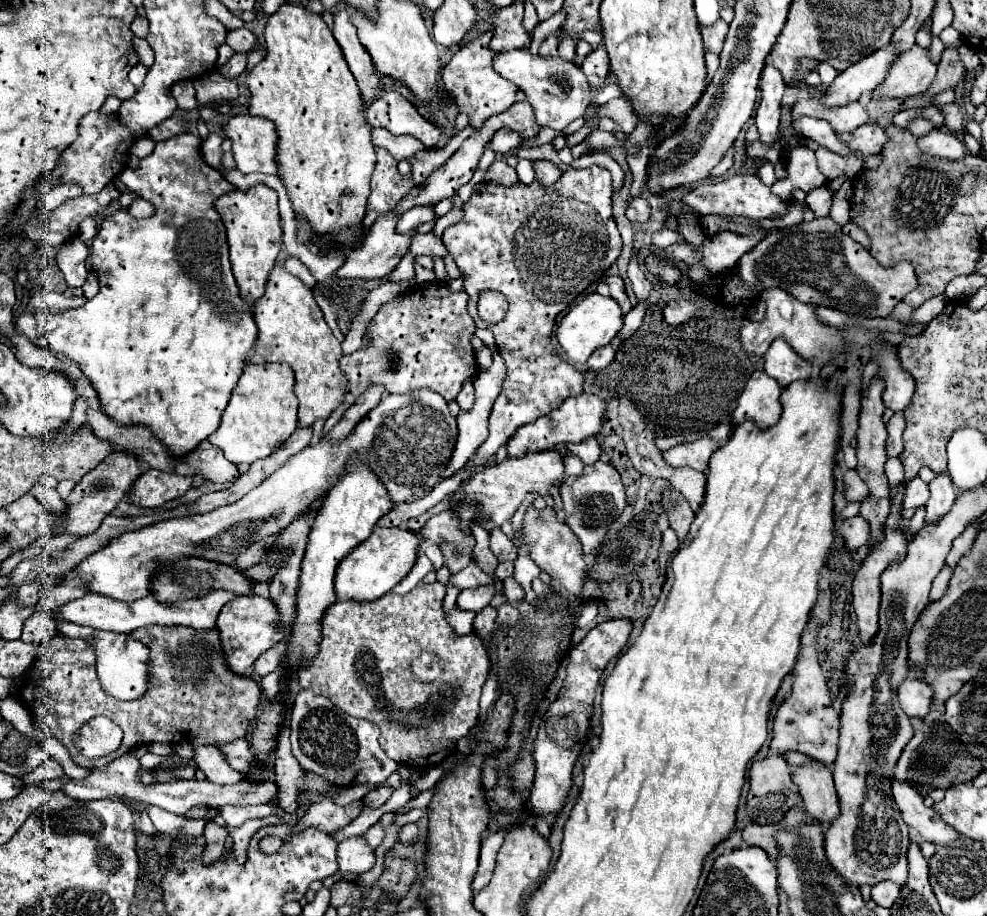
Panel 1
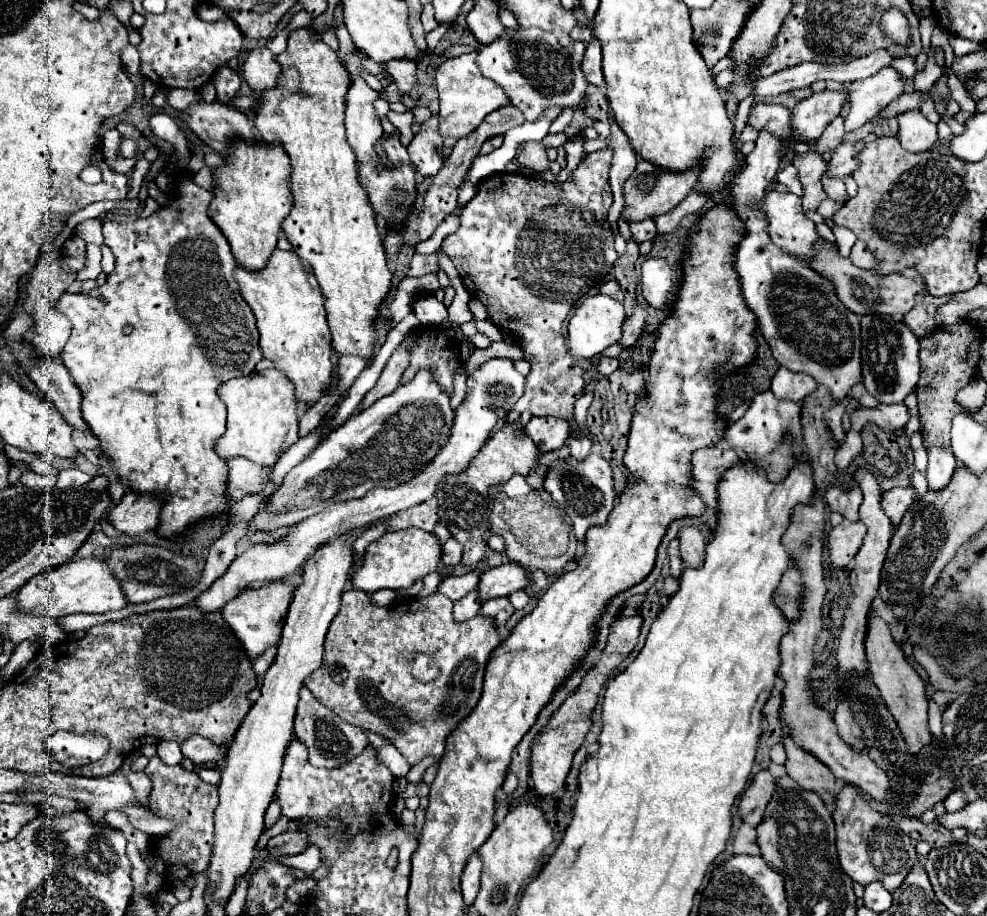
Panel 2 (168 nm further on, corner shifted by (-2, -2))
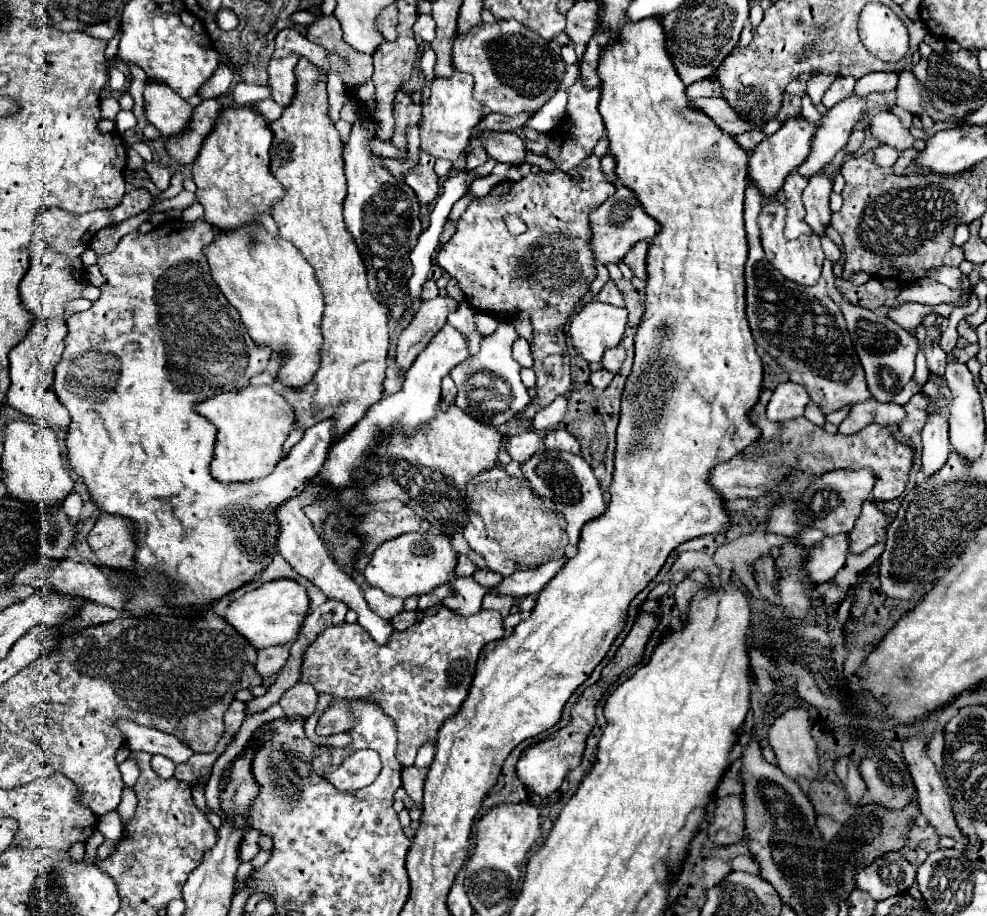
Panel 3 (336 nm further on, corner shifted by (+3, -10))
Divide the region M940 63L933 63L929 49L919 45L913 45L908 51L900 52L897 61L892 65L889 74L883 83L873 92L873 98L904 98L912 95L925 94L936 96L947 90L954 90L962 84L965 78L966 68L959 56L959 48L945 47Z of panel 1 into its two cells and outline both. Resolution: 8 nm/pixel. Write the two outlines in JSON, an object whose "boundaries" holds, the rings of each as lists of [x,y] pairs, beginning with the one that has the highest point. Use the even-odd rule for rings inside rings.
{"boundaries":[[[[913,45],[908,51],[900,52],[897,61],[892,65],[889,74],[883,83],[873,92],[873,98],[904,98],[912,95],[924,94],[931,84],[934,84],[937,76],[938,65],[933,63],[929,49],[919,45]]],[[[945,47],[942,55],[934,84],[925,91],[925,95],[936,96],[947,90],[954,90],[964,81],[966,68],[959,56],[959,48]]]]}

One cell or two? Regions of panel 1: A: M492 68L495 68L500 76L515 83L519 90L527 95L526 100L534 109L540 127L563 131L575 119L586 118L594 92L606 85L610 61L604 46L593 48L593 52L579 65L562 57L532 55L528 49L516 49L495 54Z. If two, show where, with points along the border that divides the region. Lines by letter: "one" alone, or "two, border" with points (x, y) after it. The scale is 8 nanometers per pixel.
A: two, border (579, 65), (586, 82), (594, 91)

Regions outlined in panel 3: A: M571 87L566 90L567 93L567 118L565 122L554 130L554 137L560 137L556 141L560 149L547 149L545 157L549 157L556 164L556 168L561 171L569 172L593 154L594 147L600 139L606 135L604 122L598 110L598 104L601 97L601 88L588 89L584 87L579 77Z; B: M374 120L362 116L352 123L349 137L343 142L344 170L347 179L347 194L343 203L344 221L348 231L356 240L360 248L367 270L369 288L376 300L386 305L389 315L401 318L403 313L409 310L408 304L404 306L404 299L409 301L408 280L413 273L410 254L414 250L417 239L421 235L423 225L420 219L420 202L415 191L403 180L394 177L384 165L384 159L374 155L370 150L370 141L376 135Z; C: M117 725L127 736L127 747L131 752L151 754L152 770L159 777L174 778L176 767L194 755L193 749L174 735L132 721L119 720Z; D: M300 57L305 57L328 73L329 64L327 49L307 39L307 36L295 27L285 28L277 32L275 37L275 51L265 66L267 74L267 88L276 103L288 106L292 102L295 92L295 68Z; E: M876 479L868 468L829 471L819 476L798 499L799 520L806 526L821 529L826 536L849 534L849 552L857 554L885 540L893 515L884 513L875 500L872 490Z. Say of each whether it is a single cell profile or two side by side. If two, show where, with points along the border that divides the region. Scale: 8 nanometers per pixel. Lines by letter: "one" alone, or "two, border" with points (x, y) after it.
A: one
B: one
C: two, border (151, 756), (157, 753), (163, 754), (176, 766)
D: one
E: two, border (872, 500), (869, 499), (862, 505), (858, 518), (849, 533)

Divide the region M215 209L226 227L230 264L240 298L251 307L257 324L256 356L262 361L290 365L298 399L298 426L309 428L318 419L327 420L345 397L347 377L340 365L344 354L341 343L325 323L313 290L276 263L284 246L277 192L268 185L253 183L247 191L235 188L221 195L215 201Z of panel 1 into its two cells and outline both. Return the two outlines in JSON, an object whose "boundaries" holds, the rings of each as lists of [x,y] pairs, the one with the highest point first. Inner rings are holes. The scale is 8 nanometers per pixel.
{"boundaries":[[[[253,183],[247,191],[235,188],[221,195],[215,201],[215,209],[226,227],[230,264],[240,298],[245,305],[252,307],[265,293],[269,275],[277,264],[277,255],[284,246],[277,192],[268,185]]],[[[282,264],[273,266],[265,293],[251,307],[258,334],[254,350],[266,362],[284,362],[294,374],[294,395],[298,399],[298,426],[309,428],[318,419],[327,420],[343,403],[347,377],[340,365],[341,343],[325,323],[313,290],[294,277]]]]}

